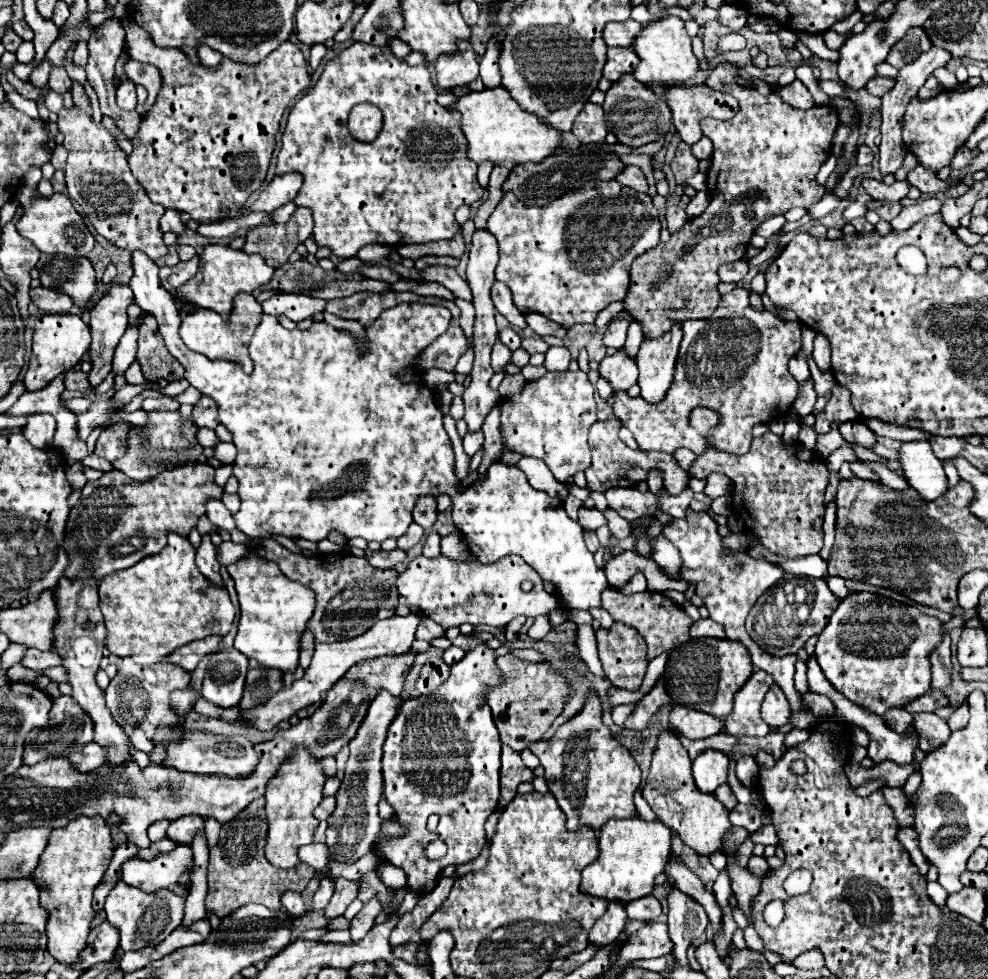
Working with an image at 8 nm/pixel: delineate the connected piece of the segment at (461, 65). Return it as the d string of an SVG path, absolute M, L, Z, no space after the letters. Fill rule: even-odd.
M456 41L458 51L450 55L440 55L434 63L436 83L440 89L452 89L458 85L468 85L478 77L478 61L470 41Z

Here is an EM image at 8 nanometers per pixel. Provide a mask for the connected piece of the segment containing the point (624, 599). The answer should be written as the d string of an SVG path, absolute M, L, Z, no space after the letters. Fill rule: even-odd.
M606 589L602 595L602 607L614 617L614 621L624 621L640 631L640 635L648 643L648 659L654 659L664 651L674 651L678 645L682 645L690 639L688 631L694 621L684 613L684 609L680 605L676 605L662 593L644 591L644 593L636 593L636 595L622 595L614 589Z

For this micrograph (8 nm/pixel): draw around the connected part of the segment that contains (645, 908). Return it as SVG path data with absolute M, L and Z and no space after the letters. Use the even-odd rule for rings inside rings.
M652 895L652 897L644 897L644 899L636 899L636 903L628 903L626 913L630 919L640 919L640 921L656 921L662 913L662 905L660 901Z

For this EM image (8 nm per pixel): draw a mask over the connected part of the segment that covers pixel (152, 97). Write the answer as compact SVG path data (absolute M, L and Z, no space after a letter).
M132 59L132 61L126 63L124 73L126 73L136 85L144 85L144 87L146 87L148 99L146 99L146 103L142 103L142 105L136 107L136 111L138 111L140 115L146 115L146 113L152 109L152 105L154 105L154 101L156 101L156 95L158 95L158 91L160 91L160 85L162 85L162 79L160 79L158 69L156 69L154 65L138 63L138 61Z

